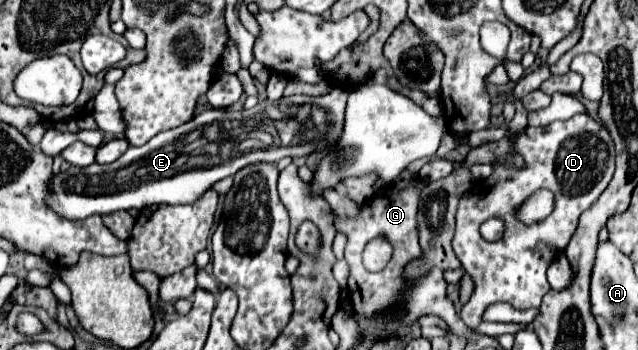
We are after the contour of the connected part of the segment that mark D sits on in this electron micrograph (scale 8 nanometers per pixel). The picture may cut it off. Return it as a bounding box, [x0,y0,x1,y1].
[452,114,616,328]

